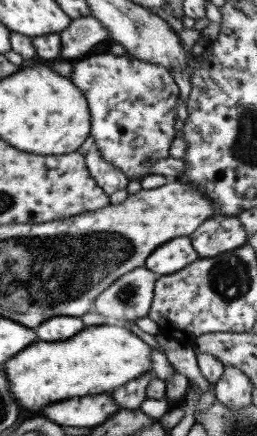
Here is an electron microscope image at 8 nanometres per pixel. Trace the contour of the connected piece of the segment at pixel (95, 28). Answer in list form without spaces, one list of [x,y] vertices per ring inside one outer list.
[[[93,16],[78,17],[71,21],[59,32],[59,60],[80,60],[92,53],[93,48],[108,41],[107,30]]]

